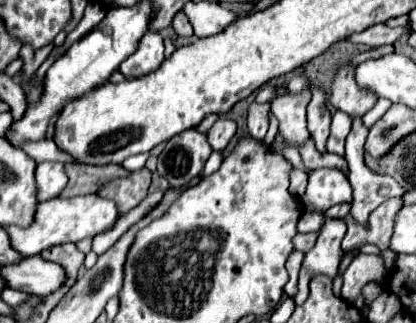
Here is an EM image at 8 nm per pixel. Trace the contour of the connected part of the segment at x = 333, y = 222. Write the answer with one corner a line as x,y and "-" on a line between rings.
325,217
321,231
319,231
317,245
309,253
305,253
305,261
303,261
301,273
299,273
300,290
293,298
296,306
302,305
307,299
309,279
313,275
319,275
319,273
329,275
329,277
337,275
339,261
343,259
341,239
343,239
345,231
347,231
347,223
343,219

